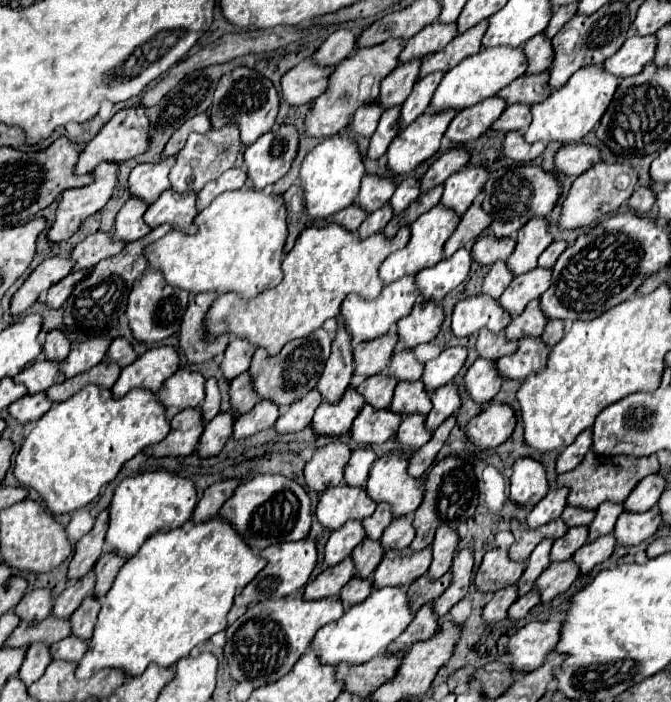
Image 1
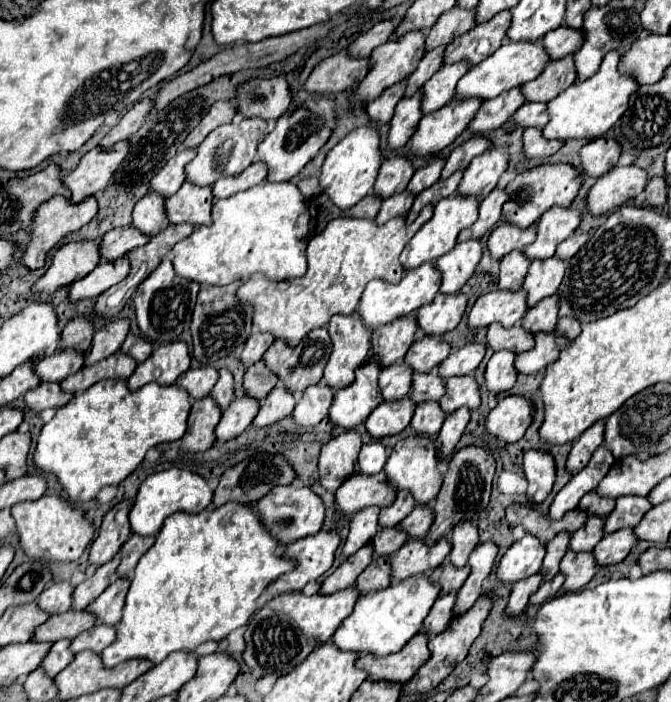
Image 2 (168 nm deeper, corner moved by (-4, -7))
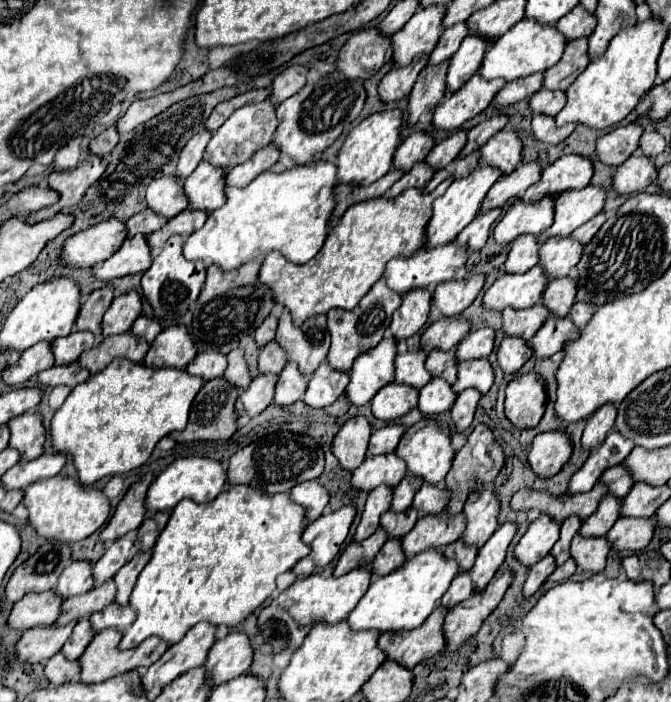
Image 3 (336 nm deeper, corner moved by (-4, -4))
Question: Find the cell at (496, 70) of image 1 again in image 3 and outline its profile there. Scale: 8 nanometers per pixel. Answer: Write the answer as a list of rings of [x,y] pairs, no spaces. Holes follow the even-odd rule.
[[[520,20],[486,50],[484,60],[478,68],[478,74],[486,80],[502,78],[502,80],[510,82],[516,78],[530,76],[534,72],[544,72],[562,58],[564,46],[566,46],[566,40],[554,26],[542,26],[538,22]]]

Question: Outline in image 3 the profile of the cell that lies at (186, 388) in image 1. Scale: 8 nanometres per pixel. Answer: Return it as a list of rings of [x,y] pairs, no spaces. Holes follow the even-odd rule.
[[[218,352],[198,354],[198,356],[186,366],[186,372],[188,372],[188,374],[204,378],[204,382],[222,376],[224,370],[226,370],[226,356],[224,356],[224,354],[218,354]]]

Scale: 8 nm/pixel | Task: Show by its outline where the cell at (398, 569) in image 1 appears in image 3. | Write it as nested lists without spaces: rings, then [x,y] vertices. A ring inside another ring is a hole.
[[[422,516],[416,526],[402,538],[402,550],[406,558],[414,558],[422,550],[442,548],[450,542],[462,538],[464,532],[464,516]]]

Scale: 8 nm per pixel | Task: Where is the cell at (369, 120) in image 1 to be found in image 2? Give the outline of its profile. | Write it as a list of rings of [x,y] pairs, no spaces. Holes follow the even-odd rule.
[[[402,79],[402,81],[394,83],[392,87],[384,89],[374,101],[370,101],[366,105],[366,111],[368,111],[370,119],[374,123],[380,123],[380,125],[388,123],[392,119],[392,115],[394,115],[396,103],[404,97],[404,91],[406,91],[406,79]]]

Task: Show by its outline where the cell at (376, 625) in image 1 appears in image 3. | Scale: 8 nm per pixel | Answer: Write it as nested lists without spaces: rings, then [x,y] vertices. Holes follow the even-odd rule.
[[[426,550],[406,560],[402,568],[394,570],[388,576],[374,578],[368,592],[356,604],[356,608],[348,614],[348,624],[354,632],[362,630],[378,630],[384,632],[404,632],[414,630],[424,624],[424,620],[438,608],[442,594],[448,590],[452,578],[458,574],[458,564],[454,560],[446,560],[442,550]]]

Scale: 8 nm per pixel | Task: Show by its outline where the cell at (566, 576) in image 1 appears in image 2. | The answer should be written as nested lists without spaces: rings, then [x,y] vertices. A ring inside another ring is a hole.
[[[568,551],[560,563],[560,571],[566,573],[566,581],[562,587],[566,591],[582,589],[596,575],[596,569],[598,569],[598,565],[590,551],[588,553]]]

